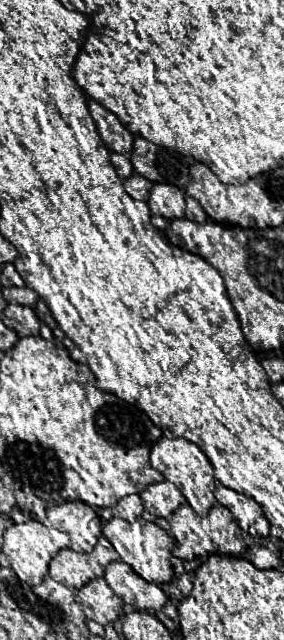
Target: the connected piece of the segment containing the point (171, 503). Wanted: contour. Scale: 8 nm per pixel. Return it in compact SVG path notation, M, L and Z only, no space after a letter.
M171 482L149 484L141 492L141 500L145 510L151 516L159 516L159 518L169 518L185 502L181 492Z

